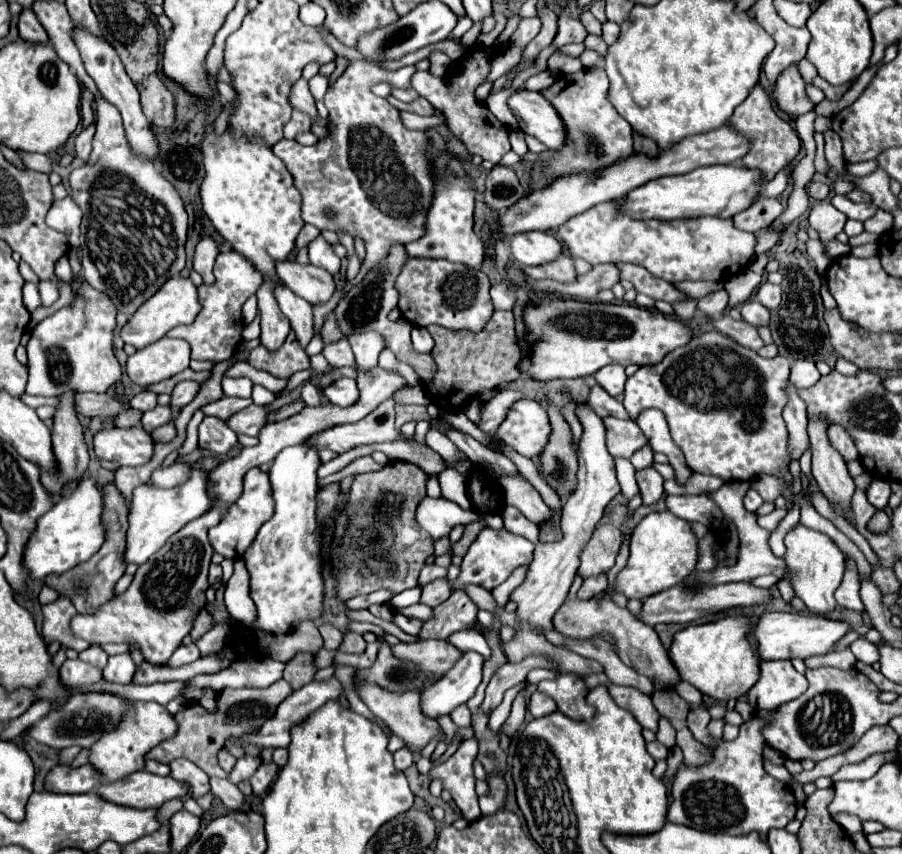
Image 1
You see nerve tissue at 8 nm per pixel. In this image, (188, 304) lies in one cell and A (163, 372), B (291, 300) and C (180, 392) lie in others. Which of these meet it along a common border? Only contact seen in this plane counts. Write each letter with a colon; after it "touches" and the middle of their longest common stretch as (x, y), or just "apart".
A: touches (151, 343)
B: apart
C: apart

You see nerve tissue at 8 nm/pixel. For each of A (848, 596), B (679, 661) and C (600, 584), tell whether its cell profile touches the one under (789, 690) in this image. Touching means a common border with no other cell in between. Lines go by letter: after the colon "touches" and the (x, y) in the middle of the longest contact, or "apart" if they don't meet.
A: apart
B: touches (758, 678)
C: apart

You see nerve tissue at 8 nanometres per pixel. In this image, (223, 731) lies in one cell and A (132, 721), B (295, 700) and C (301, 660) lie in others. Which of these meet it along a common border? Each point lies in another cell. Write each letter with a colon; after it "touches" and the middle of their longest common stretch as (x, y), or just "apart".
A: touches (167, 739)
B: touches (268, 718)
C: touches (288, 683)

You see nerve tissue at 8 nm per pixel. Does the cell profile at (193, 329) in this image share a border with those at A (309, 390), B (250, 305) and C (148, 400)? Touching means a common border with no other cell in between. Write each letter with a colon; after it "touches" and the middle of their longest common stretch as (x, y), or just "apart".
A: apart
B: touches (242, 307)
C: apart

